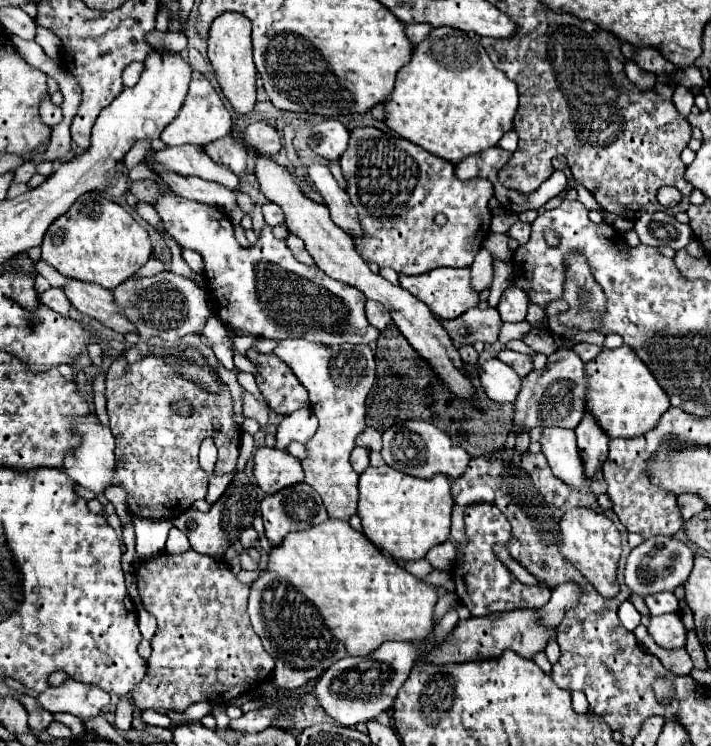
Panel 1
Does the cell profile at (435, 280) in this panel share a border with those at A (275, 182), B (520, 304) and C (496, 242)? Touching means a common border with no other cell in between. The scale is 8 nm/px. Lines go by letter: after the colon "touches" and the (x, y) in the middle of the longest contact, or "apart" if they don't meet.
A: touches (420, 300)
B: apart
C: apart

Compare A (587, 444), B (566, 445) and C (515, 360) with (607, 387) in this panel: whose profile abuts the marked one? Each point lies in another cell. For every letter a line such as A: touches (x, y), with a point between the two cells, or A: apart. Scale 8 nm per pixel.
A: touches (598, 425)
B: apart
C: apart

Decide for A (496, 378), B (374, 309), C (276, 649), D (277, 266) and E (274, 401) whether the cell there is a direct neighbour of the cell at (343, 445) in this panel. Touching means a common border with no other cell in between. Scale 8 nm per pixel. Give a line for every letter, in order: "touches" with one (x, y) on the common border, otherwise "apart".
A: apart
B: apart
C: touches (339, 519)
D: touches (321, 342)
E: touches (294, 376)

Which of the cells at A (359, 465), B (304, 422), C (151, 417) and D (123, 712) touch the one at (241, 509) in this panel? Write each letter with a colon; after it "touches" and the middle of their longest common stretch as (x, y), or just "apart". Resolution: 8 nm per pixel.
A: apart
B: apart
C: touches (180, 513)
D: apart

